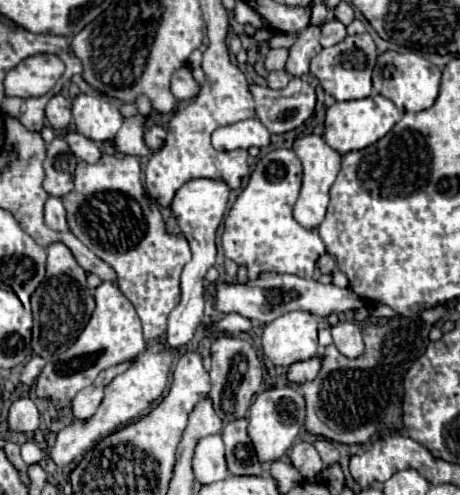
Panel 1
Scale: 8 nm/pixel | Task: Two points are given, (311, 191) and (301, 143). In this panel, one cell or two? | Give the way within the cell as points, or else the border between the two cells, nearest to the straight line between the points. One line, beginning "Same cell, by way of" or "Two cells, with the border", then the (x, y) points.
Same cell, by way of (308, 178)

